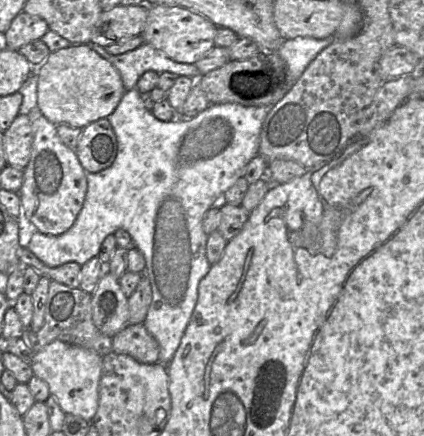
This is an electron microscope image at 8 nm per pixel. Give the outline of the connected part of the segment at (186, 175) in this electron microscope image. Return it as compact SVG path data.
M143 43L138 48L119 55L110 55L104 47L100 46L97 53L102 58L109 61L116 68L121 76L123 86L126 90L115 110L107 117L117 140L117 154L115 160L109 167L100 172L86 172L87 192L85 200L74 224L66 232L60 235L48 235L36 231L33 233L26 247L40 261L49 267L57 267L67 262L75 262L82 266L91 258L97 257L101 244L109 234L114 235L115 231L118 229L127 231L133 240L134 247L136 247L142 253L145 259L145 268L141 272L141 275L146 276L149 279L152 289L152 300L143 325L159 344L159 362L167 365L178 349L181 338L193 313L198 297L199 282L209 272L211 267L211 264L206 257L206 243L208 235L204 232L202 226L204 215L211 207L215 207L220 203L223 194L239 178L244 177L247 165L257 154L259 154L260 133L262 125L273 106L244 106L237 103L210 104L205 110L201 111L191 119L185 119L181 116L177 116L171 121L163 122L155 118L155 116L145 108L140 98L140 93L145 92L140 92L135 88L138 79L147 71L154 71L158 74L163 72L171 72L177 76L187 76L193 79L198 79L200 78L201 74L197 67L194 64L176 62L169 58L163 51L154 48L148 43Z

